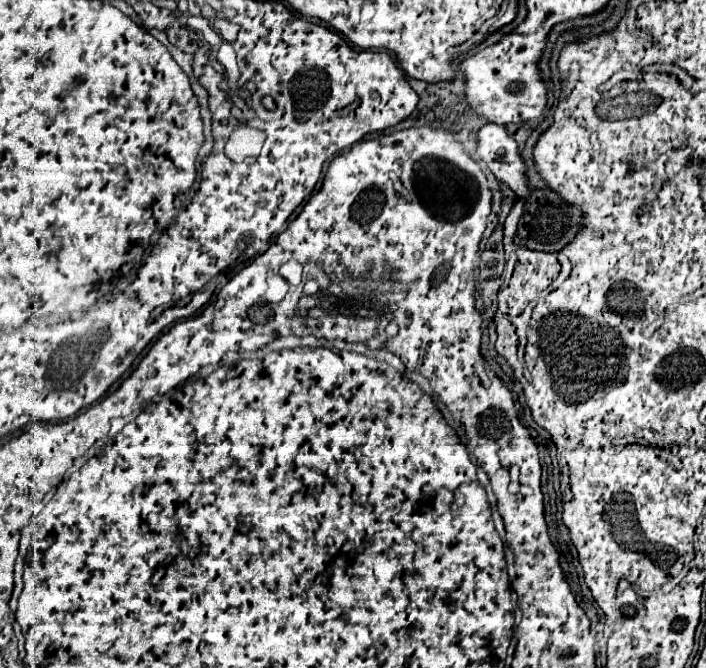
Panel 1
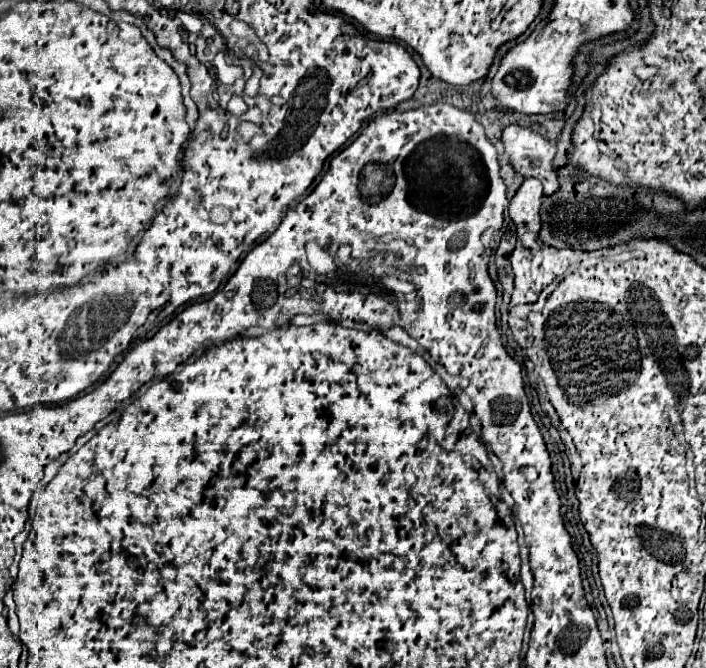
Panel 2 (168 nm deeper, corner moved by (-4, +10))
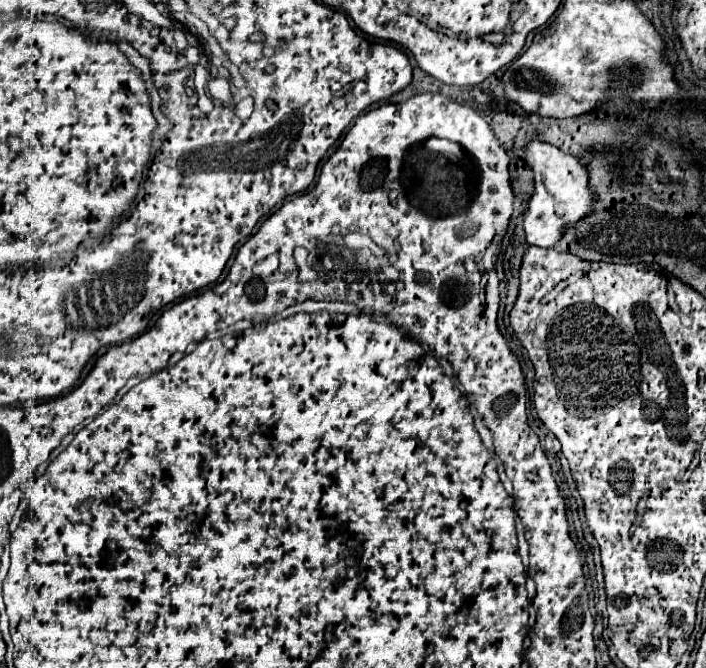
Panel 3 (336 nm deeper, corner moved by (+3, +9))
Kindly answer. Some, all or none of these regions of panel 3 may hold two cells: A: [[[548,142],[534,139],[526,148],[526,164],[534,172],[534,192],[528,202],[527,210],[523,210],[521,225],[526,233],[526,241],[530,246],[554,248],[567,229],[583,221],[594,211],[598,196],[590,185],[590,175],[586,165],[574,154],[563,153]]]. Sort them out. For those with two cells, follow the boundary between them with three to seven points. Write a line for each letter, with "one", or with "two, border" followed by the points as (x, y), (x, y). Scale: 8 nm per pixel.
A: one

